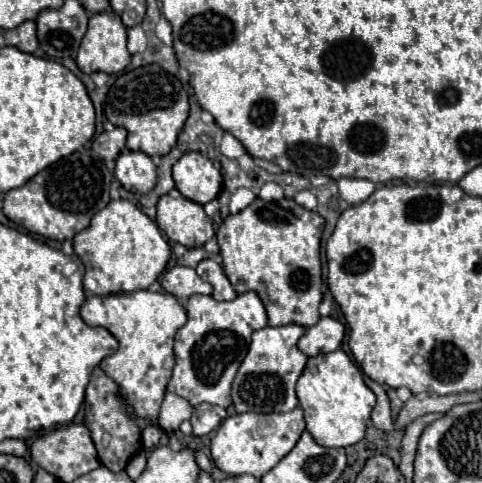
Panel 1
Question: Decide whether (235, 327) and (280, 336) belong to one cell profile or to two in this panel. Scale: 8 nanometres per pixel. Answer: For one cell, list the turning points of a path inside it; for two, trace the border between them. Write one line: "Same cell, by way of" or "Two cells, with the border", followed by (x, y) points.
Two cells, with the border (231, 408), (233, 405), (231, 387), (248, 353), (252, 334), (256, 330), (261, 330), (268, 325)

